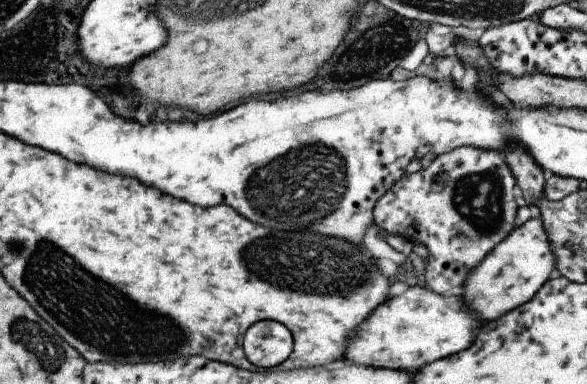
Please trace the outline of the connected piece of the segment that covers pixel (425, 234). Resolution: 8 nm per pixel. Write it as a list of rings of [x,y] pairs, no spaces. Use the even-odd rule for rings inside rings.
[[[462,146],[437,155],[417,172],[406,172],[375,203],[374,224],[428,248],[426,284],[440,295],[463,286],[465,277],[516,227],[517,193],[501,151]]]

